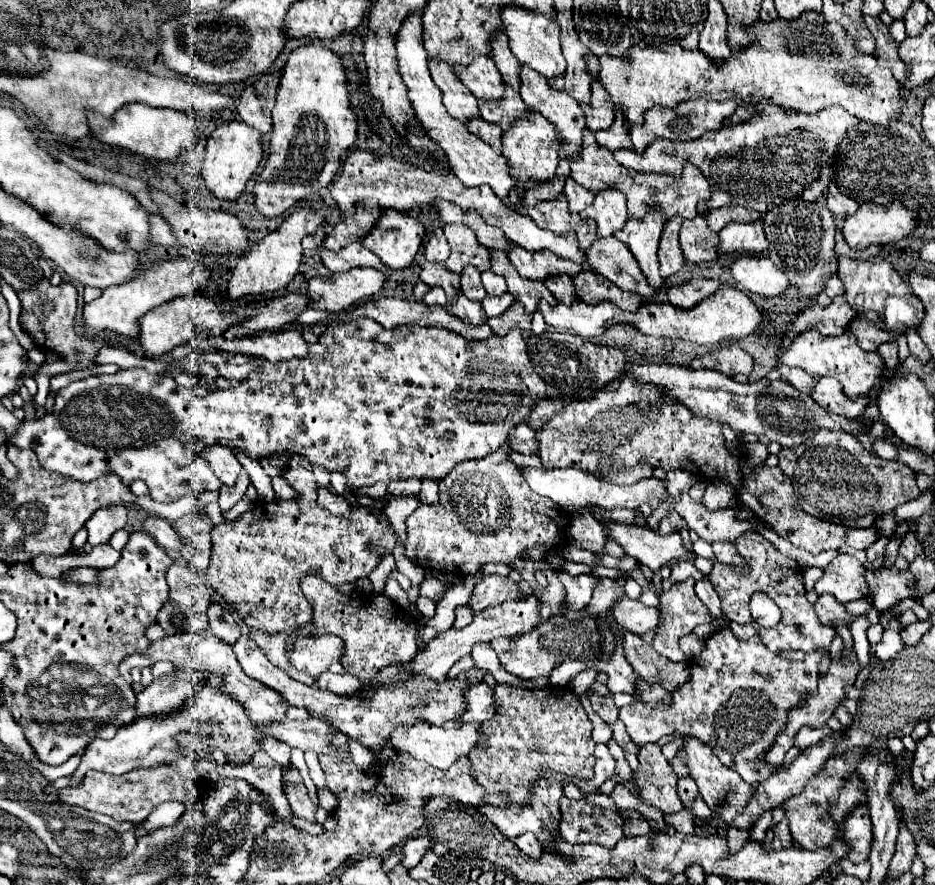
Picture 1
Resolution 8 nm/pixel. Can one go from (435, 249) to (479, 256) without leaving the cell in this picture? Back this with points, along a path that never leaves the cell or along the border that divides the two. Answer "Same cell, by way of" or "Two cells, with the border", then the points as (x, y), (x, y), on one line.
Two cells, with the border (442, 225), (445, 237), (447, 238), (447, 241), (450, 245), (450, 257), (444, 264)

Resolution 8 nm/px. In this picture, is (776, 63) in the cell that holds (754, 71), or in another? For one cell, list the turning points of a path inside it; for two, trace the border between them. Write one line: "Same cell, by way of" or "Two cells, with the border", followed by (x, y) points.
Same cell, by way of (762, 59)

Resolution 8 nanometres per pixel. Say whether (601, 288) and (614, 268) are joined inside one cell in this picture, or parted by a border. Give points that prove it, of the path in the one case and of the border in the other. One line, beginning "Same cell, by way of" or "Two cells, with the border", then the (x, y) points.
Two cells, with the border (590, 270), (606, 277), (617, 287), (631, 293), (638, 293), (644, 298)

